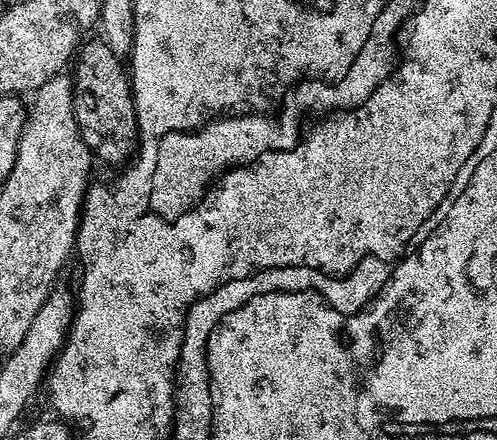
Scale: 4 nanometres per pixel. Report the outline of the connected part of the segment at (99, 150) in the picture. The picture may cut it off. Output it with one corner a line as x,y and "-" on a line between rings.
96,39
79,50
80,63
74,72
74,104
76,106
76,125
80,129
80,137
88,148
93,150
97,158
100,157
108,165
124,167
133,160
138,149
140,128
136,122
136,101
132,97
132,82
126,72
126,65
121,58
110,51
110,47
103,40

